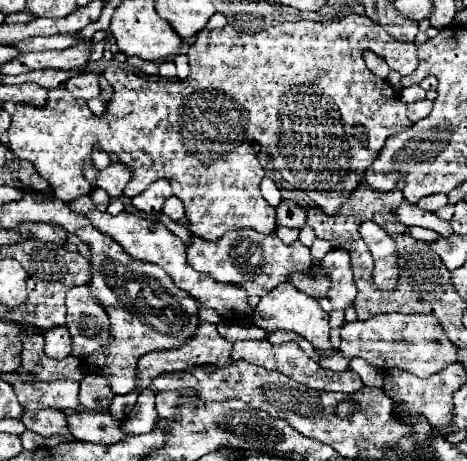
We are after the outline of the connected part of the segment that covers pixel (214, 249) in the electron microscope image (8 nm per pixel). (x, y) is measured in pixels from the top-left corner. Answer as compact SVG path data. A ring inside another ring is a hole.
M238 229L234 233L226 233L226 237L218 239L216 243L198 241L198 237L192 237L188 261L196 271L208 273L214 281L244 287L248 295L264 297L280 283L286 283L292 273L304 273L310 267L310 249L300 241L286 245L276 233L262 235L254 233L252 229Z

